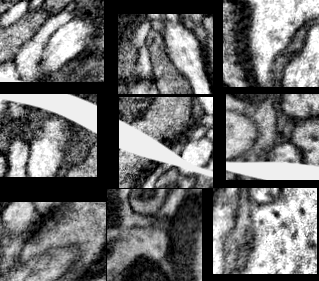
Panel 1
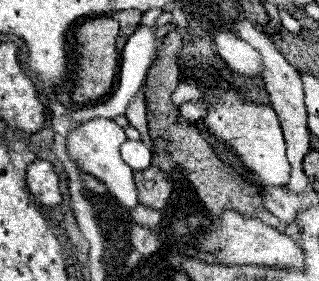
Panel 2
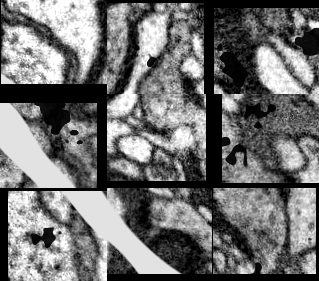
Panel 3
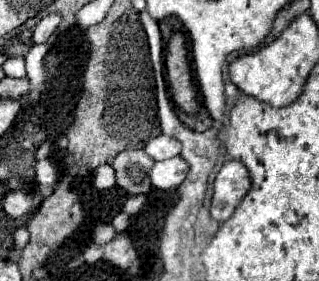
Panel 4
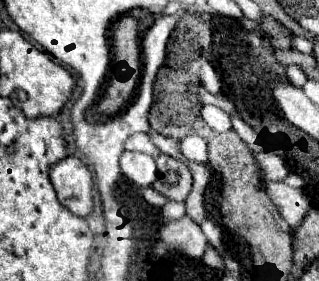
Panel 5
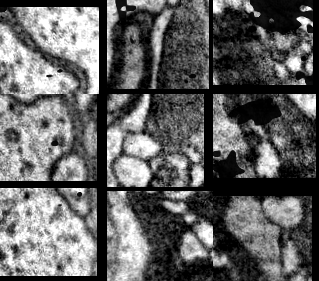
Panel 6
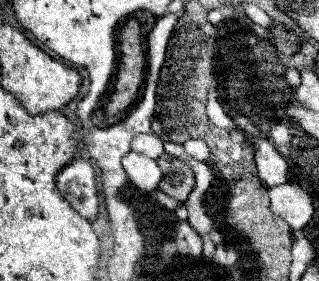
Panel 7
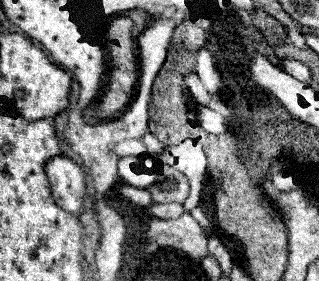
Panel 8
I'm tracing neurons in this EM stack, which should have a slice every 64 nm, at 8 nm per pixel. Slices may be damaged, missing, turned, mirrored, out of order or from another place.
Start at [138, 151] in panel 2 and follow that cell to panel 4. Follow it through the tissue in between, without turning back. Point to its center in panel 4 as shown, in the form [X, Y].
[166, 175]

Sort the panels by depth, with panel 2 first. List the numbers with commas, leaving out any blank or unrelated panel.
2, 1, 3, 8, 5, 7, 6, 4

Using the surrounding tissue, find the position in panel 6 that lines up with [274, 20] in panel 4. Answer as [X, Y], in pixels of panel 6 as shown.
[31, 19]

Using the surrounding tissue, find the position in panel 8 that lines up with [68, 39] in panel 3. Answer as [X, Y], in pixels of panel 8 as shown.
[62, 59]

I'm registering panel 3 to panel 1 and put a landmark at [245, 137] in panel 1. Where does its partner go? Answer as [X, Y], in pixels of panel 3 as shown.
[89, 150]

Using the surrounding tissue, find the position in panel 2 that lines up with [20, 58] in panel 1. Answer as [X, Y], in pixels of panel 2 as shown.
[300, 77]

